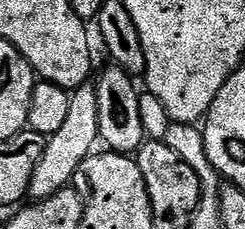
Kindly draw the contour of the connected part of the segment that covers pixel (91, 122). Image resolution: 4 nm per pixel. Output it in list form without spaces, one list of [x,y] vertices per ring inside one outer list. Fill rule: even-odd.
[[[93,83],[80,85],[69,95],[69,108],[67,120],[55,135],[48,137],[45,143],[43,157],[35,167],[29,184],[29,197],[34,202],[46,201],[54,197],[61,189],[66,188],[77,174],[77,169],[94,152],[101,132],[99,131],[99,101],[97,99],[97,86]]]

